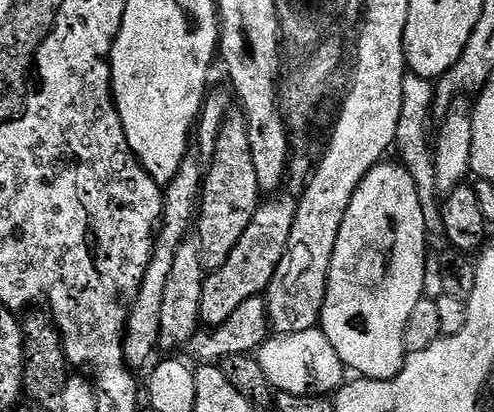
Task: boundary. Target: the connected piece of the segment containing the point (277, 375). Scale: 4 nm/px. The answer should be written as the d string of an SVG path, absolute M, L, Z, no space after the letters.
M319 326L288 336L272 335L258 350L257 368L276 393L331 396L345 383L343 359Z

